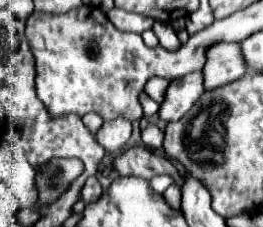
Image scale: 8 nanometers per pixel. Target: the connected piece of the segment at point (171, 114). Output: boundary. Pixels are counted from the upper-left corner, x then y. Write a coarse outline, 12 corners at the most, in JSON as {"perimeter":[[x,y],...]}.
{"perimeter":[[203,74],[169,82],[159,118],[179,122],[203,94]]}

